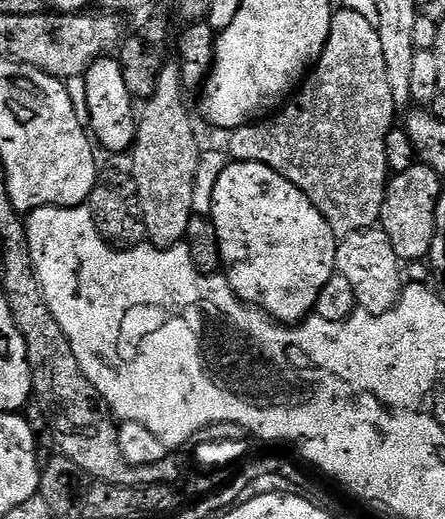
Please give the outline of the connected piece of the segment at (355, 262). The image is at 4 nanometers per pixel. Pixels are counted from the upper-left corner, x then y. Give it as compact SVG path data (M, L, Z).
M381 229L354 231L338 240L335 249L335 269L353 285L356 304L370 315L380 315L395 308L405 286L405 278L399 272L401 261L389 245L389 237Z

